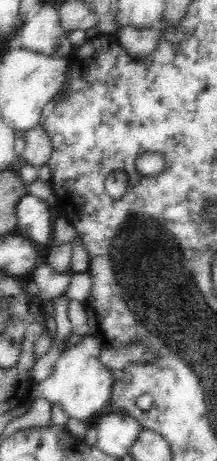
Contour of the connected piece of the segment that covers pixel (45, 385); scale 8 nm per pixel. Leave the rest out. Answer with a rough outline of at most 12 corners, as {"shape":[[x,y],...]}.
{"shape":[[86,334],[29,391],[93,423],[115,379]]}

